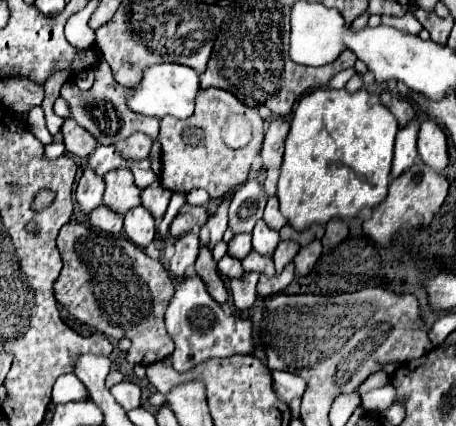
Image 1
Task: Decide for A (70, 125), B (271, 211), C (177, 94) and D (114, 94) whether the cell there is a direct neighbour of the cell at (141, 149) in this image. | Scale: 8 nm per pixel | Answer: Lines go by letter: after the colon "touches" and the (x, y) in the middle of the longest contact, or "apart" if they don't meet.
A: apart
B: apart
C: apart
D: touches (143, 134)

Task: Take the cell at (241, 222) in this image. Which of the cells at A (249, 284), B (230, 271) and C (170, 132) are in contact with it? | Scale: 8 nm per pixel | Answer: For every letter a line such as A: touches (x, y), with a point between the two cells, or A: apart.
A: apart
B: apart
C: touches (239, 185)

